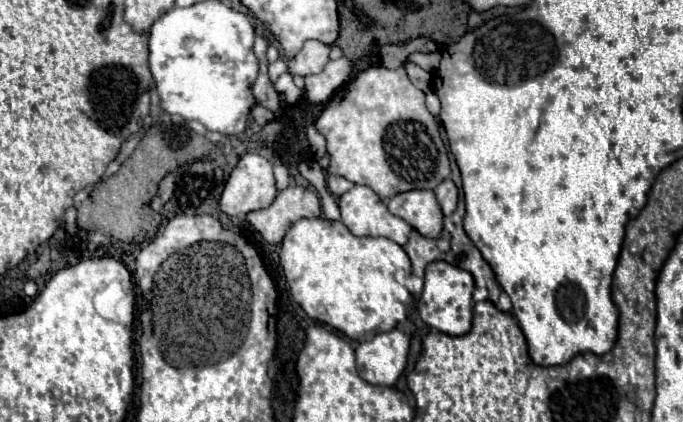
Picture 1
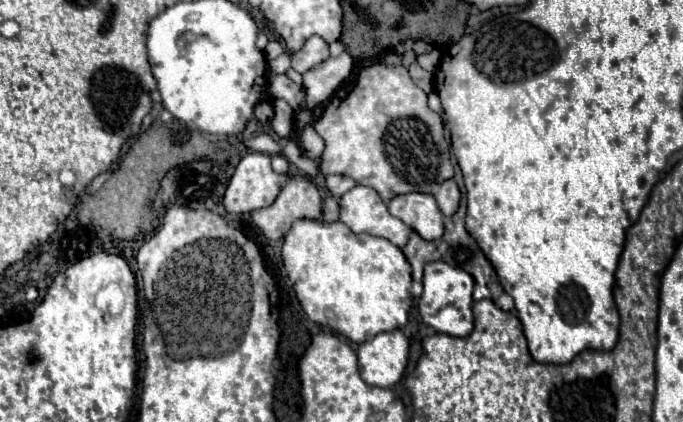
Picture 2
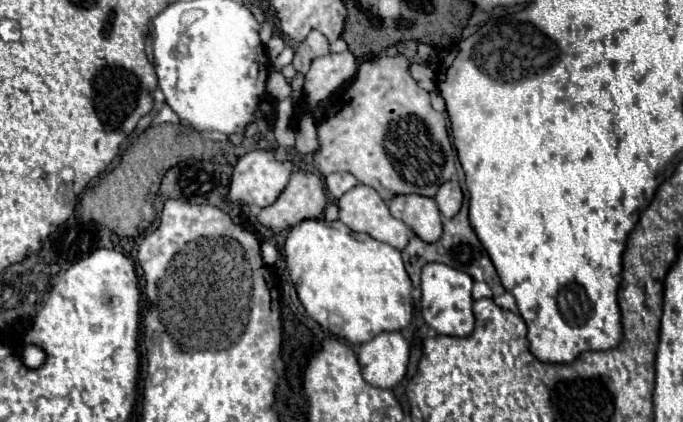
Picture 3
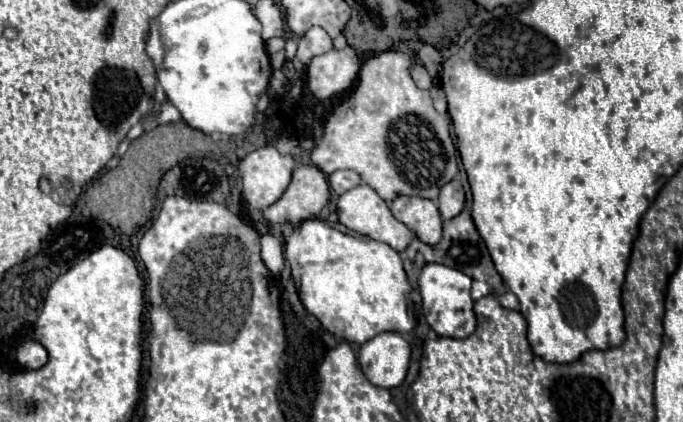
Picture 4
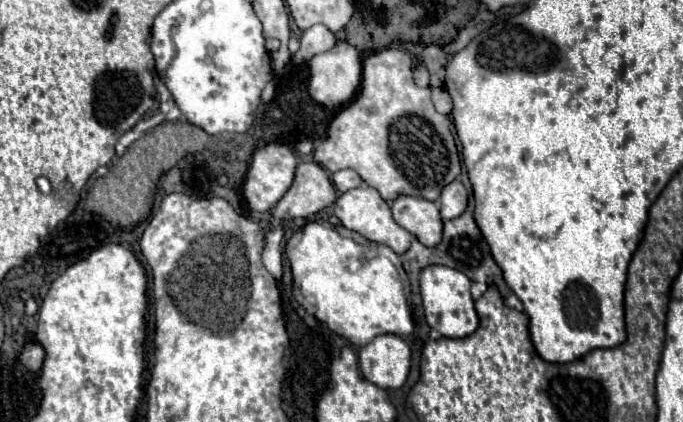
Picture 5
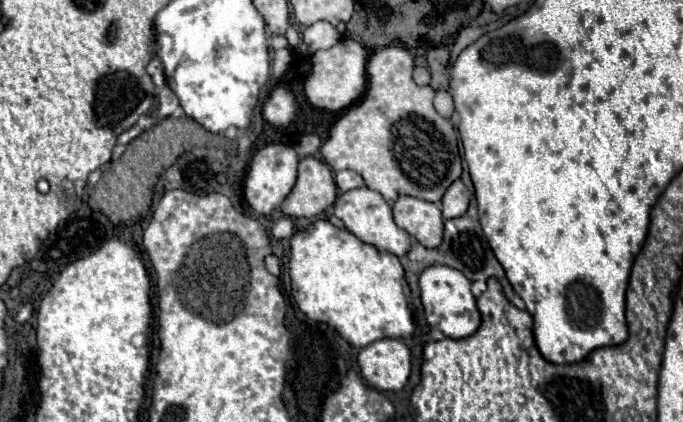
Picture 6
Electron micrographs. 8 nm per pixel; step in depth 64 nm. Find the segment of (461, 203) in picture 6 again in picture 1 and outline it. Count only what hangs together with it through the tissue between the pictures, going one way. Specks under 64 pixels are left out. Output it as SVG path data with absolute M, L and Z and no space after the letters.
M446 178L436 190L434 190L438 202L440 202L440 208L444 212L444 216L452 214L456 210L456 204L458 204L458 188L454 186L454 182L450 178Z

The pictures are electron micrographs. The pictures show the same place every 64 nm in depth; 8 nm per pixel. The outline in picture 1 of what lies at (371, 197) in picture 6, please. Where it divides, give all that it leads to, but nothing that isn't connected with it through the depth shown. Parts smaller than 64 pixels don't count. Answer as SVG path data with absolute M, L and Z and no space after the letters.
M354 186L338 200L342 222L356 236L384 236L404 246L412 226L388 212L386 204L368 186Z

